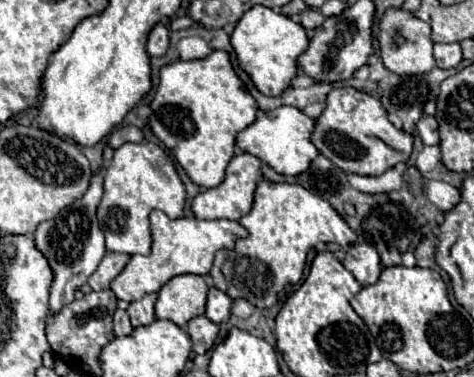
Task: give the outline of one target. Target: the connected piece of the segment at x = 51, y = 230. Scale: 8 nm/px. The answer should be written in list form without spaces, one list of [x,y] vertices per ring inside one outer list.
[[[103,170],[93,174],[89,190],[81,196],[81,200],[75,200],[71,206],[67,206],[59,216],[53,220],[45,220],[35,230],[35,244],[43,252],[43,256],[49,260],[55,280],[51,286],[51,302],[49,312],[55,314],[59,308],[71,304],[75,300],[75,292],[89,280],[89,276],[99,266],[99,260],[107,252],[105,248],[105,236],[97,222],[97,206],[103,196]]]

